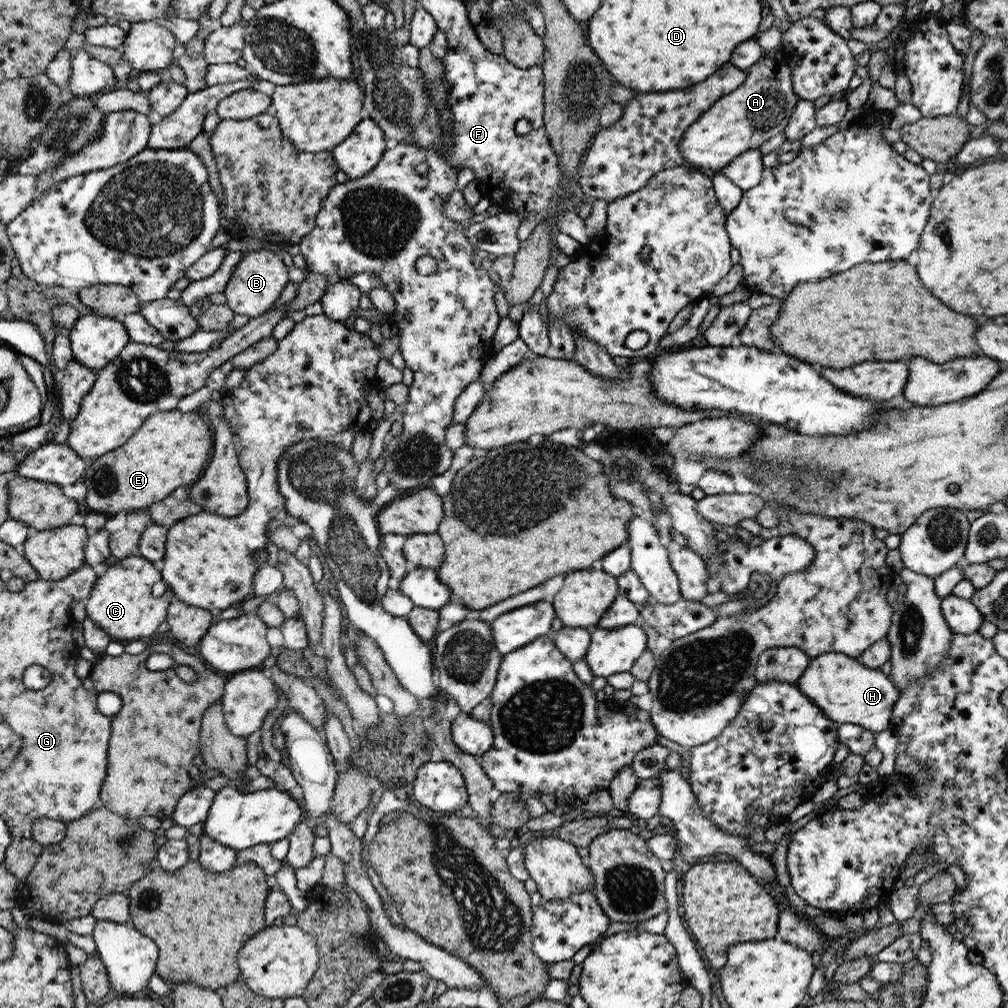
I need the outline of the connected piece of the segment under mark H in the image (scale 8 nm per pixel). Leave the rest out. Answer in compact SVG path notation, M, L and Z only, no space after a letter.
M838 652L816 656L808 665L796 684L826 713L828 719L837 724L857 724L873 733L889 728L892 709L900 694L891 678L882 670L867 668L858 658Z

